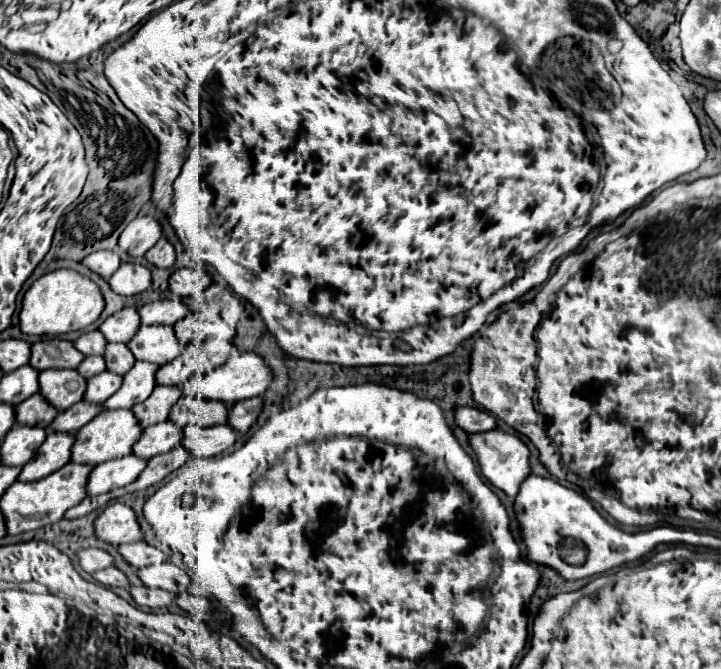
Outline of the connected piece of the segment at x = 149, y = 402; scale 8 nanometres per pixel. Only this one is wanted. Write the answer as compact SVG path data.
M157 386L153 390L153 394L145 402L135 404L131 410L139 418L141 426L159 424L159 422L169 418L169 412L171 412L173 404L181 396L183 396L181 394L181 386Z

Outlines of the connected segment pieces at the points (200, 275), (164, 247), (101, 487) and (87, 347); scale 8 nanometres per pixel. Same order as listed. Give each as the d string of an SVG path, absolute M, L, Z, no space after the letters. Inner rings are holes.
M179 268L169 278L169 288L177 296L191 296L203 292L211 286L213 278L209 272L201 272L197 268Z
M161 236L161 240L157 240L157 244L145 254L145 258L159 268L171 268L175 264L175 250L171 242L165 236Z
M133 454L97 464L89 474L89 482L87 482L89 496L97 496L131 484L145 470L145 464L147 460Z
M91 330L91 332L87 332L75 340L75 348L81 350L85 356L103 354L105 346L107 346L107 340L105 340L105 336L101 336L99 330Z

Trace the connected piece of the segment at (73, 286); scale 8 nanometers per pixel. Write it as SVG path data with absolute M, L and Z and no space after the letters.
M59 268L35 280L33 286L25 292L23 306L19 312L21 332L31 336L57 336L73 330L83 330L99 318L103 308L105 298L101 294L101 288L91 278L79 274L77 270Z

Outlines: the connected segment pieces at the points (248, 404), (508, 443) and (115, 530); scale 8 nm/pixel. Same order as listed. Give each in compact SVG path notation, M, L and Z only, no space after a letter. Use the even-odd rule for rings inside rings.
M255 396L249 400L241 400L229 408L229 422L237 432L247 434L247 428L251 428L257 422L259 412L263 410L263 398Z
M493 428L493 432L469 434L469 444L479 458L481 474L497 488L501 488L507 496L515 498L519 492L519 484L529 476L529 448L509 432Z
M115 502L107 506L95 520L95 534L111 544L127 544L145 540L143 528L139 526L137 514L131 506Z

